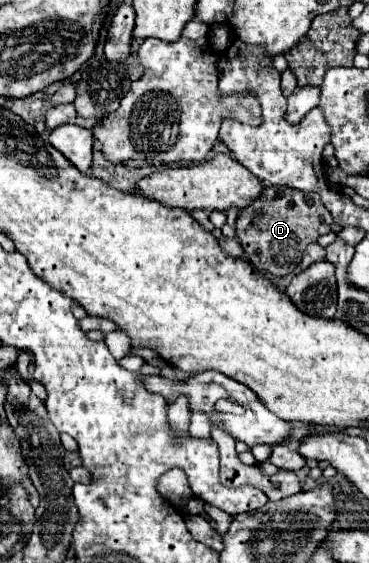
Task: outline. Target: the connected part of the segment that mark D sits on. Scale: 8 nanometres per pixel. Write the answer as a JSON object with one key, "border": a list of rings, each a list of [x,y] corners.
{"border":[[[270,185],[262,195],[244,207],[236,219],[236,237],[248,257],[248,261],[274,277],[294,273],[300,265],[302,253],[308,243],[314,243],[320,235],[330,233],[332,215],[324,209],[324,203],[316,193],[304,193],[290,187]]]}

